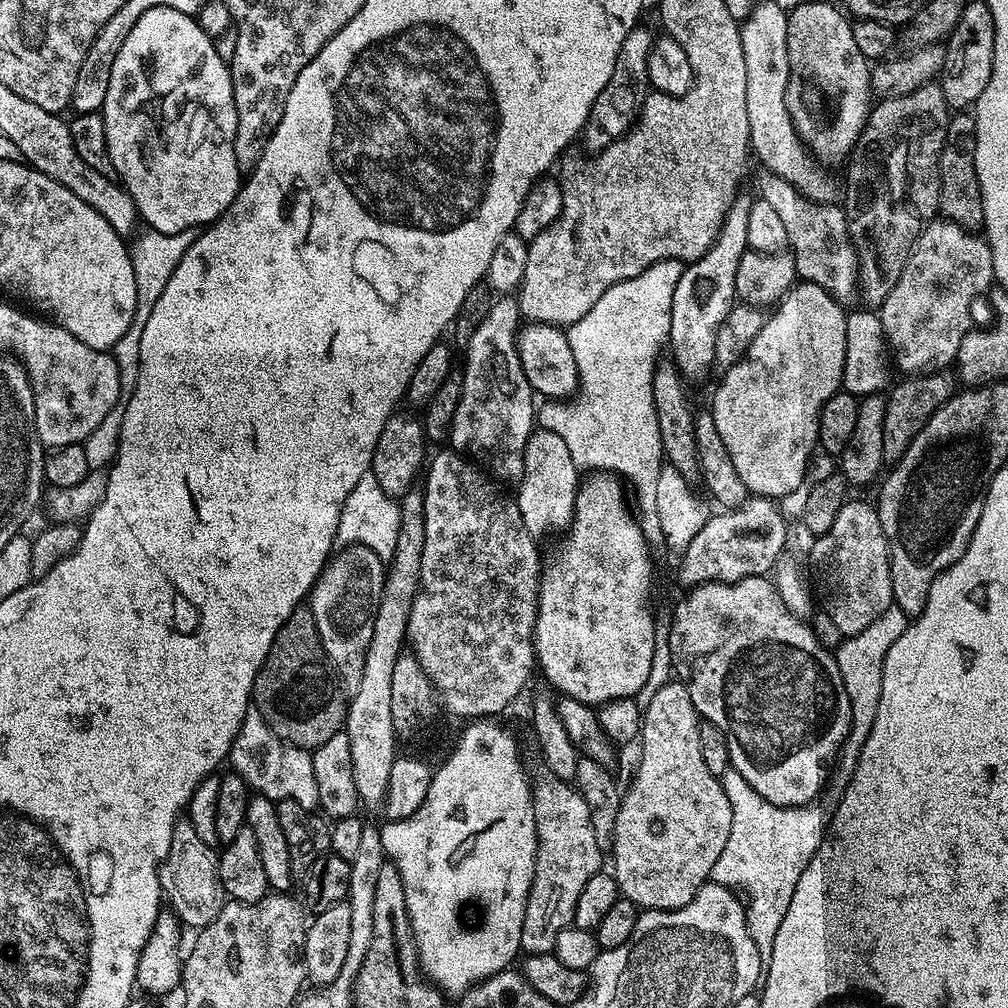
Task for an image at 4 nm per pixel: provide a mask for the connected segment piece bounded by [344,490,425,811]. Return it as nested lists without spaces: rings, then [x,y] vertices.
[[[413,490],[401,497],[398,541],[395,553],[381,585],[380,602],[376,608],[374,634],[366,654],[362,679],[346,706],[344,731],[350,743],[351,770],[354,788],[364,808],[376,811],[383,805],[390,771],[396,757],[397,739],[392,724],[391,683],[394,663],[402,655],[407,639],[408,616],[412,600],[419,591],[422,550],[425,546],[424,496]]]

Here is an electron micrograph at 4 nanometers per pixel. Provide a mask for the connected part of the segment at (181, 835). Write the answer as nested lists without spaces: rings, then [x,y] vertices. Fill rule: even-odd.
[[[181,818],[174,825],[170,850],[160,865],[160,891],[163,899],[185,929],[205,928],[219,914],[222,907],[220,886],[220,861],[217,849],[212,849],[207,839],[198,834],[196,825]]]

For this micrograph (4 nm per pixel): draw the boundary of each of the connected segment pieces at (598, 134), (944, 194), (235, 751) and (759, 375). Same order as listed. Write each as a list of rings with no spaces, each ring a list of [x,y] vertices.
[[[637,26],[632,28],[622,42],[622,47],[618,50],[618,58],[615,59],[613,73],[610,74],[610,81],[595,98],[594,106],[591,107],[580,135],[581,142],[584,142],[585,148],[592,152],[591,154],[599,154],[614,141],[623,139],[639,119],[644,100],[650,91],[647,62],[653,41],[653,34],[651,35],[643,26]]]
[[[968,110],[957,111],[948,122],[946,138],[940,155],[940,212],[943,219],[953,220],[956,224],[980,226],[984,223],[982,190],[980,189],[978,170],[976,169],[976,118]]]
[[[254,706],[249,707],[232,743],[230,768],[246,781],[253,793],[274,801],[293,799],[309,809],[315,809],[318,805],[318,785],[314,783],[311,751],[296,748],[279,740],[268,729],[268,723]]]
[[[797,283],[767,317],[758,330],[758,338],[750,342],[746,354],[734,366],[723,369],[720,385],[712,396],[710,411],[718,435],[722,438],[738,478],[746,482],[753,497],[779,498],[790,494],[802,483],[809,470],[819,434],[819,416],[823,404],[841,391],[843,362],[846,357],[846,312],[822,286]]]

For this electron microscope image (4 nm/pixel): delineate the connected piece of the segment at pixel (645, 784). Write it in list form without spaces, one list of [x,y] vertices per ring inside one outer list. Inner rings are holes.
[[[664,682],[659,687],[662,690],[666,690],[666,744],[648,744],[646,756],[638,756],[638,759],[635,761],[636,777],[629,782],[628,788],[626,784],[626,787],[623,789],[618,818],[614,822],[614,834],[612,835],[610,845],[610,853],[612,852],[610,872],[616,879],[619,895],[631,904],[635,904],[637,909],[645,911],[680,909],[682,906],[686,906],[686,902],[690,902],[694,898],[694,894],[698,894],[701,886],[709,883],[712,871],[714,870],[714,862],[718,862],[718,858],[722,858],[722,850],[719,846],[711,848],[708,843],[711,840],[723,841],[726,838],[730,838],[730,818],[732,817],[730,814],[730,801],[726,798],[724,788],[719,782],[717,773],[715,771],[712,773],[711,766],[704,761],[704,748],[700,745],[700,724],[702,725],[702,720],[697,713],[696,707],[690,702],[690,694],[686,690],[686,686],[679,682]]]

